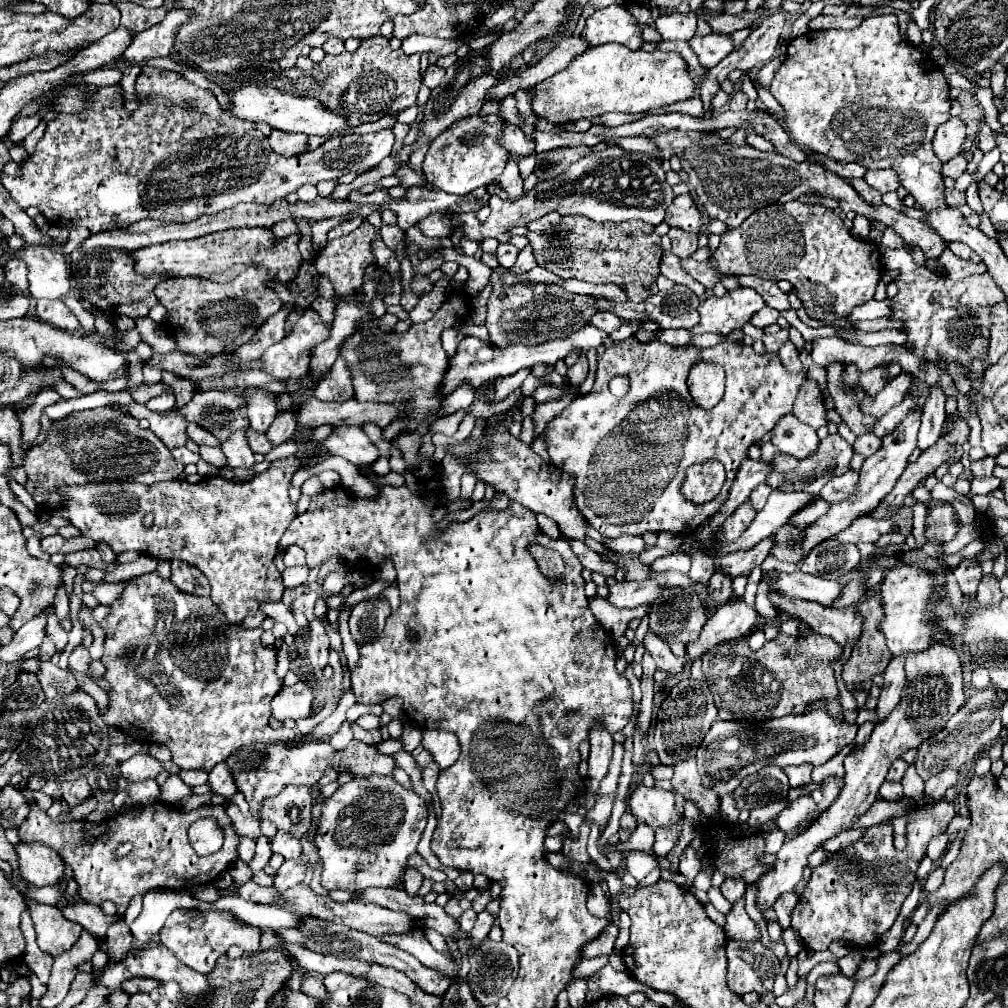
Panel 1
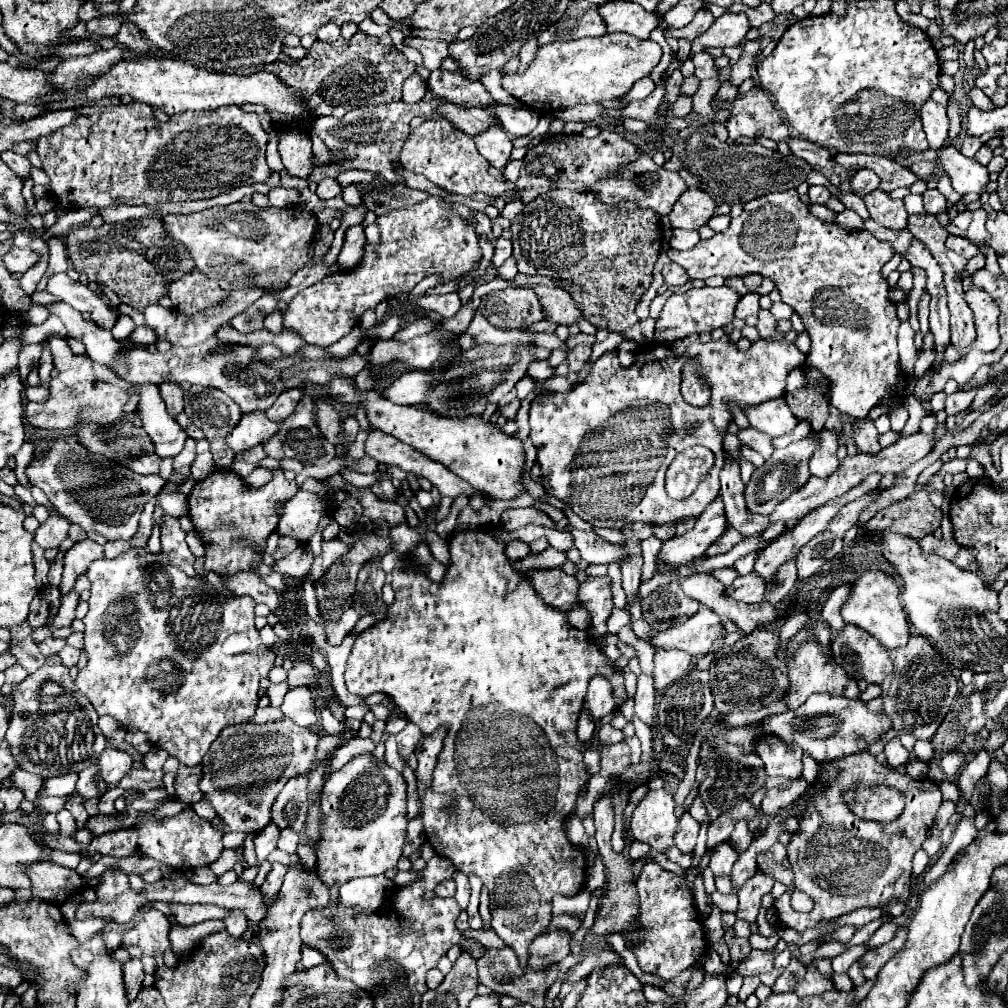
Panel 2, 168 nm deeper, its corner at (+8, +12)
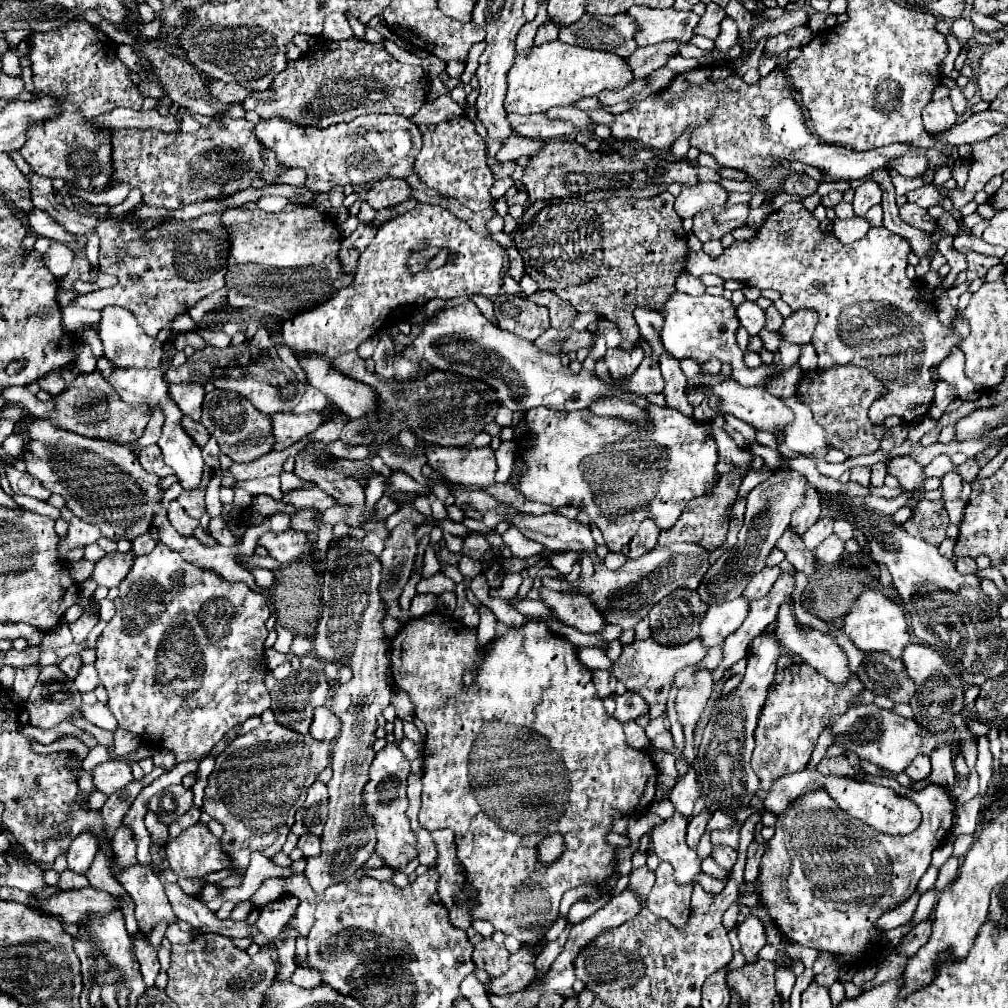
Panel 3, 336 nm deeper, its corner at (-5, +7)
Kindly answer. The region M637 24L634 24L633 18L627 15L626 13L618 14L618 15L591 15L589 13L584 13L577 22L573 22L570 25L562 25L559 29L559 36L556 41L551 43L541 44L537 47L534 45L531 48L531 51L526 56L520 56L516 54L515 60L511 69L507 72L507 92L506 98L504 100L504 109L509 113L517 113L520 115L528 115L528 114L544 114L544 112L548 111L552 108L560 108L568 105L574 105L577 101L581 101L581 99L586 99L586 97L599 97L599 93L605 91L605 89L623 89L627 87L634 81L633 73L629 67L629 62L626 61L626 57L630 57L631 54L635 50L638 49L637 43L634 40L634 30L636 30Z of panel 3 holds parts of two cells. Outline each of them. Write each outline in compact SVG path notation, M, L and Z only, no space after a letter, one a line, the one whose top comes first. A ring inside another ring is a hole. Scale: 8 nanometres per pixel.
M586 12L577 22L560 26L558 39L568 45L617 53L618 57L626 58L638 49L634 40L634 30L636 28L637 24L634 24L633 18L626 13L611 16L591 15Z
M560 40L534 45L526 56L516 54L507 72L504 109L520 115L544 114L552 108L574 105L586 97L599 97L605 89L623 89L634 81L634 71L617 53L568 45Z

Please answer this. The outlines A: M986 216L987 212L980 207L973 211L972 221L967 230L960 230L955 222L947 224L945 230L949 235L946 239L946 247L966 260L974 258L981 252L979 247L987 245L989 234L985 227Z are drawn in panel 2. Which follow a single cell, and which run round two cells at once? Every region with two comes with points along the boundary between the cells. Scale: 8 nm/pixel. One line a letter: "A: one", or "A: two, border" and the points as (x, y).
A: two, border (949, 234), (962, 235), (979, 246)

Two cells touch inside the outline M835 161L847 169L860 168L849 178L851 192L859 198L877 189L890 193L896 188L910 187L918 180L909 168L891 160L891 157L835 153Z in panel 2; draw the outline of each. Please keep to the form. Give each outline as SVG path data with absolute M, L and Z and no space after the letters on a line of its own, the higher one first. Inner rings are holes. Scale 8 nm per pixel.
M835 153L835 161L840 166L851 170L854 170L855 167L870 168L880 177L879 189L886 193L896 188L910 187L918 180L918 176L910 172L909 168L891 160L891 157Z
M861 167L858 171L854 171L852 178L849 179L851 192L859 198L879 189L880 177L870 168Z

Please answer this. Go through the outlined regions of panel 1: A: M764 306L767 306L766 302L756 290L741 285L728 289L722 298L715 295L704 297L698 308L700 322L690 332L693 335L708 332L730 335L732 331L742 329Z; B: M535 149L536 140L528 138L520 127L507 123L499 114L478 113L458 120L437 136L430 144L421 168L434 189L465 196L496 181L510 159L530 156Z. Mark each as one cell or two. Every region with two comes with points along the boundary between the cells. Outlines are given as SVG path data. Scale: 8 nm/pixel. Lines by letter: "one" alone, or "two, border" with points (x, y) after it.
A: one
B: two, border (507, 123), (500, 131), (499, 144), (514, 157)

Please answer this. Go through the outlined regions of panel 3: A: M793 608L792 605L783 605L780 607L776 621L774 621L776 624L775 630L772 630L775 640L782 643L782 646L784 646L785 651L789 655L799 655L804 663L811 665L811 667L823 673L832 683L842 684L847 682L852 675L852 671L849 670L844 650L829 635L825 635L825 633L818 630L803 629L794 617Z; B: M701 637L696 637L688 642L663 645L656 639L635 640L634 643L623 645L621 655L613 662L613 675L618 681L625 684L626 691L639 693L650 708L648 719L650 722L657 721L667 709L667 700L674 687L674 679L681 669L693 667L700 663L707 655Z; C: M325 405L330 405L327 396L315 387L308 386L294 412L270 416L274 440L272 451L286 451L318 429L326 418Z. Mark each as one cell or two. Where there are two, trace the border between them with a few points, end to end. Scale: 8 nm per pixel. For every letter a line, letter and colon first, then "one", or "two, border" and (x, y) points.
A: one
B: one
C: two, border (324, 412), (308, 412), (293, 413)

